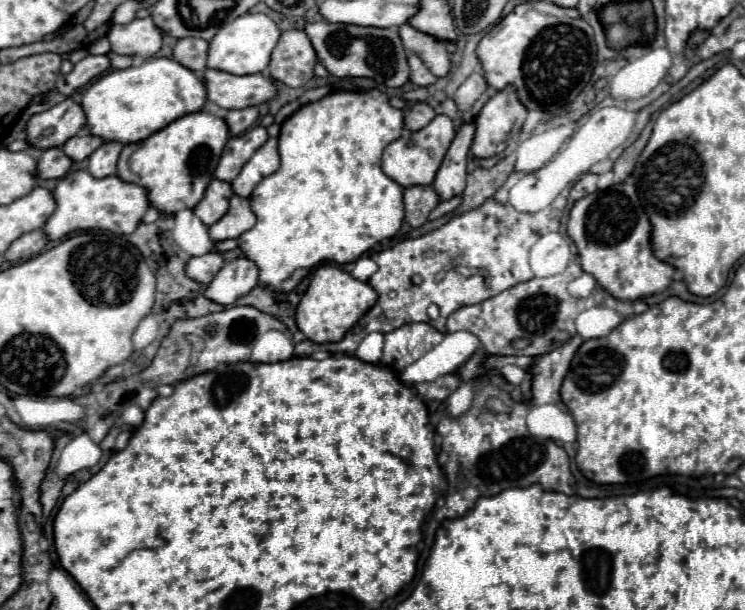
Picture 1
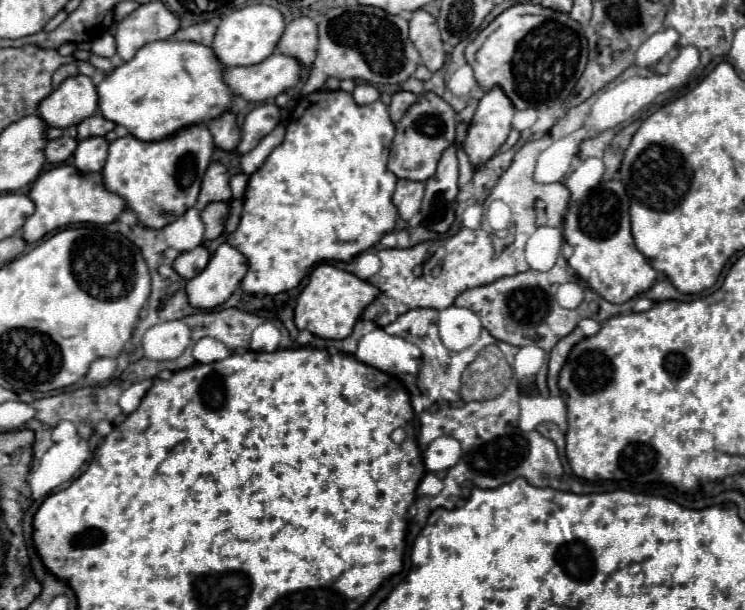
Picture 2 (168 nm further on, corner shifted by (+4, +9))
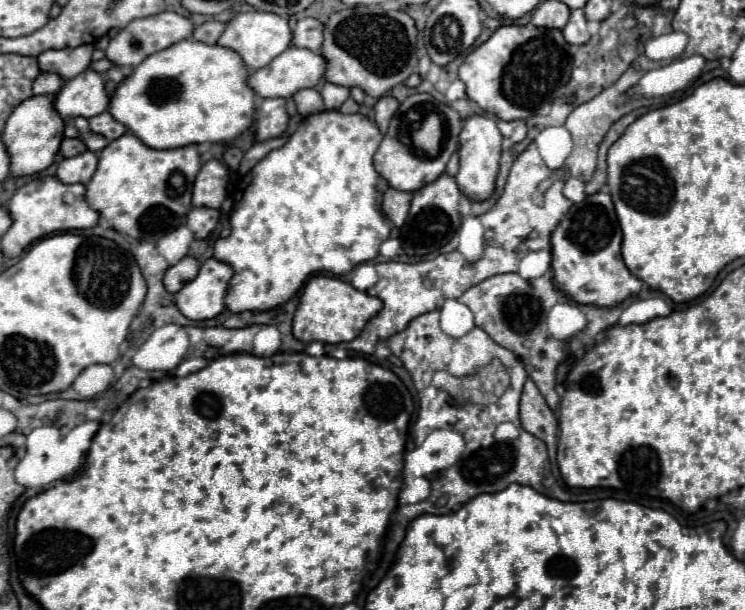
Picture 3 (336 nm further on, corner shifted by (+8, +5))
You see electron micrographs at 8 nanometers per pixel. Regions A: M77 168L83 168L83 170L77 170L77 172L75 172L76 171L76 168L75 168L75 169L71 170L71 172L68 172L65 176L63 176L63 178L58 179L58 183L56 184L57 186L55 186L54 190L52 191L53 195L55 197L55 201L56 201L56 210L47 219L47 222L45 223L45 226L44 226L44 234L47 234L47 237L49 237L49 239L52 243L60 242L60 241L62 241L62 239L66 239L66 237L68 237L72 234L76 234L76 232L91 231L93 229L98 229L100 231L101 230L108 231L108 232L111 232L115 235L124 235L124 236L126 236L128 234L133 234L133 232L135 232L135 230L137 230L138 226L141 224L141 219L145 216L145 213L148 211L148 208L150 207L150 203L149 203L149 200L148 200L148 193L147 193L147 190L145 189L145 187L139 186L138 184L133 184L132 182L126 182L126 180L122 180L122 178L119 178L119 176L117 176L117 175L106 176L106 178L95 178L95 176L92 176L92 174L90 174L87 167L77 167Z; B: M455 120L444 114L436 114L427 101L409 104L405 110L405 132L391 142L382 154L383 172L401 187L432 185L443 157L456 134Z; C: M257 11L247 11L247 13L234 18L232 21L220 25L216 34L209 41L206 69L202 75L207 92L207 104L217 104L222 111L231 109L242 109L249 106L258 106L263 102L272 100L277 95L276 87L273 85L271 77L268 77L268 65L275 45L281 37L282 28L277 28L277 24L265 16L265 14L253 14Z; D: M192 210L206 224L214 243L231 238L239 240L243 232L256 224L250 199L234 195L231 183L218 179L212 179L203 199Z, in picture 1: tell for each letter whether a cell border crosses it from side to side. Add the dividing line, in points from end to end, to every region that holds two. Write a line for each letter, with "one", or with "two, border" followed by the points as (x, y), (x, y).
A: one
B: two, border (436, 114), (419, 129), (405, 131)
C: two, border (206, 68), (211, 67), (236, 74), (260, 72), (266, 74)
D: two, border (234, 195), (229, 200), (226, 212), (208, 227)

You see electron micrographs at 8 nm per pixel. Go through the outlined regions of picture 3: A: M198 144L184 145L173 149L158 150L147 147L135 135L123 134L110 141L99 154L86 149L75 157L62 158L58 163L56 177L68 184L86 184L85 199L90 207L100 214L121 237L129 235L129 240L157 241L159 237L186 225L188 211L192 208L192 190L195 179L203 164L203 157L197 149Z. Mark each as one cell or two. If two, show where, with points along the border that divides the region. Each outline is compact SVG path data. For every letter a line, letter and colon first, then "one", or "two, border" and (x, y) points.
A: two, border (98, 154), (96, 169), (86, 184)

